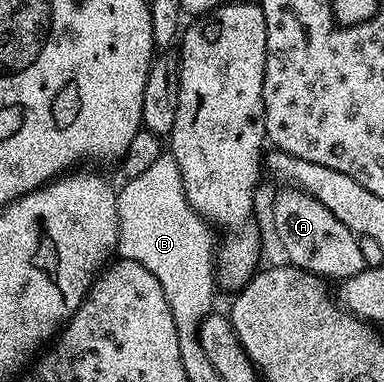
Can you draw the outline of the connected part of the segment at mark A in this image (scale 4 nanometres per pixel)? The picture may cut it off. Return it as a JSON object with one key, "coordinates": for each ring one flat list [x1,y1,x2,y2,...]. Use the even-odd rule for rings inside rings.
{"coordinates":[[292,188,278,191,273,198,273,230,282,252,289,257,286,258,288,265,318,274,326,280,351,278,366,267,358,237,350,232,347,224,335,220,335,215,310,194]]}

